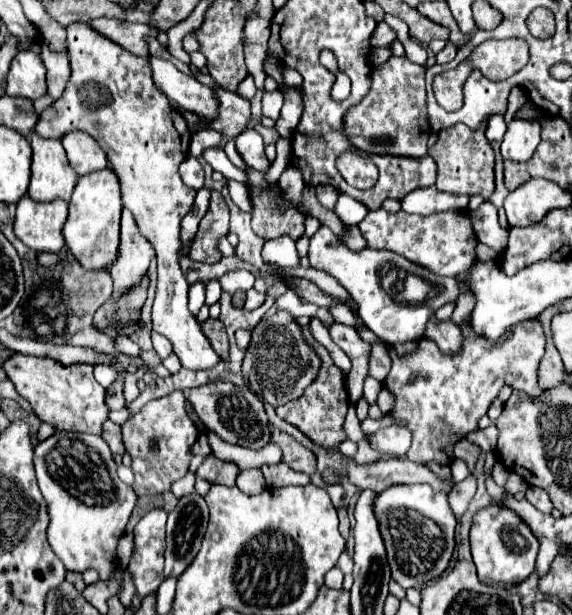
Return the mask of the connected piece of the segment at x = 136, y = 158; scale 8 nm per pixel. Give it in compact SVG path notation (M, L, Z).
M81 21L67 25L67 49L71 77L63 95L39 115L35 131L45 139L63 139L63 135L71 131L83 131L105 151L109 167L119 177L123 205L135 215L141 233L153 243L157 253L159 279L153 303L153 331L171 341L173 351L185 369L211 369L221 357L215 355L199 321L187 309L189 283L177 263L181 251L179 223L191 211L197 193L187 187L177 173L189 151L191 133L187 123L183 115L171 107L167 95L155 91L155 83L151 83L151 67L147 67L149 57L131 55Z

